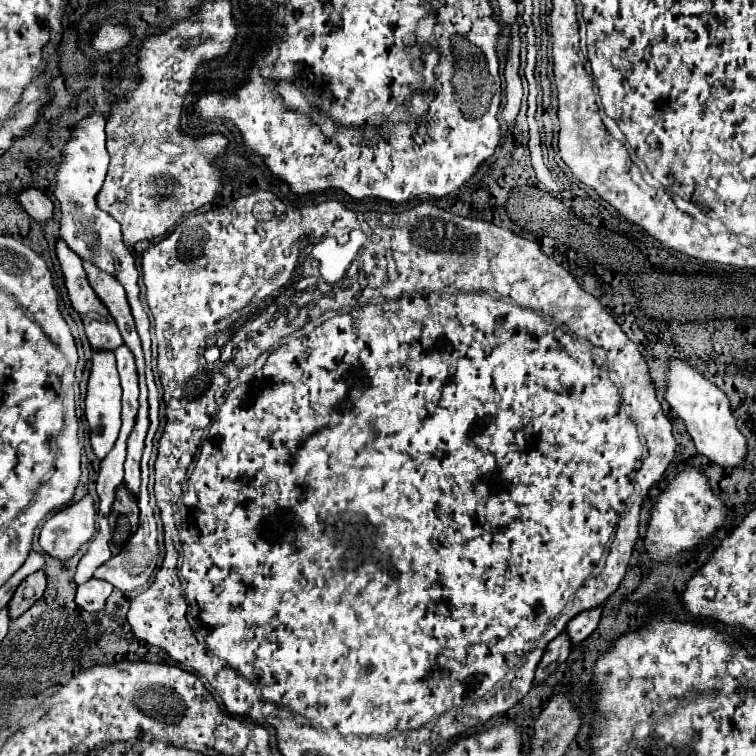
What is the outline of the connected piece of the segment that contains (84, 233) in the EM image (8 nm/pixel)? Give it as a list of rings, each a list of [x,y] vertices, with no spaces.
[[[93,111],[69,129],[69,137],[61,149],[61,163],[55,173],[57,183],[53,189],[53,195],[59,201],[59,209],[61,209],[59,235],[79,257],[87,257],[103,271],[113,273],[119,279],[119,283],[125,287],[127,299],[131,305],[131,313],[135,317],[137,333],[143,341],[145,357],[147,357],[147,361],[151,361],[149,359],[151,357],[149,315],[139,299],[139,285],[137,285],[139,271],[135,267],[135,259],[133,259],[131,251],[125,247],[125,243],[121,241],[119,223],[95,205],[95,195],[99,193],[99,189],[103,185],[107,165],[109,165],[109,153],[105,149],[105,117],[103,117],[103,113]]]

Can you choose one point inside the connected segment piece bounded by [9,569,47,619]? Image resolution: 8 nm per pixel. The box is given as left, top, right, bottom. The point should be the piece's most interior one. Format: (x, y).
(32, 588)

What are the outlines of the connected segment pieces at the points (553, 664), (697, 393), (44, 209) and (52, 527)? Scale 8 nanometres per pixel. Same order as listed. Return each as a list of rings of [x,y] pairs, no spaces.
[[[563,631],[559,637],[555,637],[555,639],[547,645],[545,655],[543,655],[543,659],[541,659],[541,663],[539,663],[537,671],[535,671],[535,681],[547,679],[547,675],[553,673],[553,671],[557,669],[557,665],[567,659],[569,649],[571,649],[571,639],[569,639],[567,633]]]
[[[683,359],[667,361],[665,379],[667,379],[665,401],[685,421],[687,431],[693,437],[697,451],[709,457],[717,465],[723,465],[723,467],[739,465],[745,459],[747,445],[745,445],[745,437],[735,425],[735,417],[731,415],[727,395]]]
[[[27,187],[27,189],[23,189],[19,193],[19,203],[39,223],[47,221],[53,215],[53,203],[51,203],[51,199],[45,193],[41,193],[41,191],[33,189],[33,187]]]
[[[87,493],[81,501],[63,507],[51,515],[41,527],[39,545],[45,553],[57,559],[73,557],[79,547],[93,537],[95,531],[95,507],[93,497]]]

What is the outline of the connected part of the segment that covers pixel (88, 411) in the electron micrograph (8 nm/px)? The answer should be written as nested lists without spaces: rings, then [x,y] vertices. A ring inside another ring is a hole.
[[[95,349],[93,359],[91,359],[91,373],[87,379],[87,397],[85,397],[85,417],[89,421],[89,431],[91,431],[91,445],[93,451],[99,459],[103,459],[115,445],[119,427],[121,427],[121,385],[119,385],[119,375],[117,375],[117,365],[115,365],[115,355],[113,351],[105,349]]]

